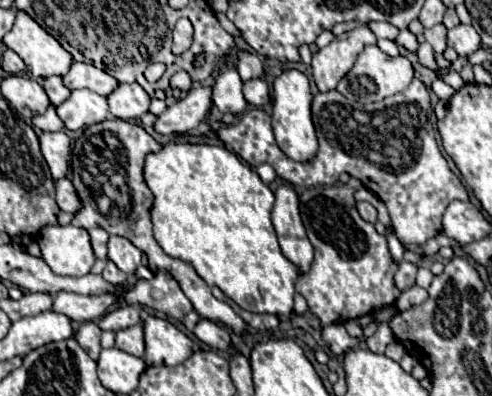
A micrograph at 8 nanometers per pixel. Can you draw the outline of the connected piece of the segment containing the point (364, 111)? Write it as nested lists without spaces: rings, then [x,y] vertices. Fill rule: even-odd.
[[[414,79],[408,89],[378,103],[362,105],[348,101],[338,91],[328,91],[318,93],[312,105],[320,135],[320,153],[310,163],[296,163],[280,151],[274,143],[272,119],[262,109],[244,113],[236,125],[222,125],[218,137],[248,165],[258,167],[268,163],[276,169],[278,177],[290,185],[334,185],[344,171],[360,179],[366,189],[386,203],[396,237],[402,245],[424,245],[442,231],[440,217],[444,209],[454,199],[468,201],[466,187],[450,171],[436,145],[434,127],[430,123],[430,91],[420,79]]]

